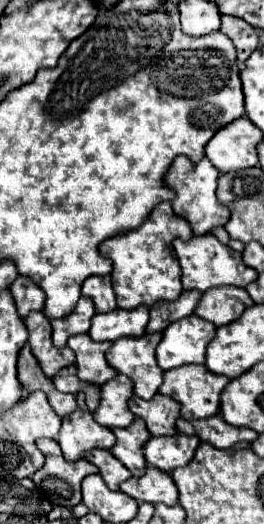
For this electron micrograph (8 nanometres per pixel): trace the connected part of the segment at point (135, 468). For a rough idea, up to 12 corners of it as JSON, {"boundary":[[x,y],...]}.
{"boundary":[[146,423],[112,429],[110,453],[134,477],[146,471],[142,449],[150,439]]}

